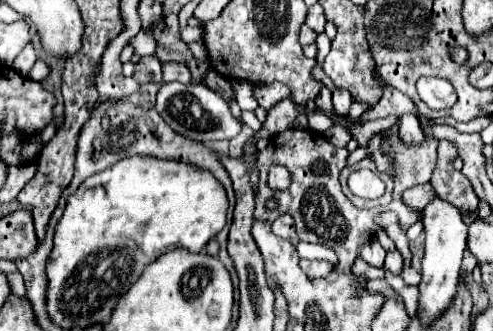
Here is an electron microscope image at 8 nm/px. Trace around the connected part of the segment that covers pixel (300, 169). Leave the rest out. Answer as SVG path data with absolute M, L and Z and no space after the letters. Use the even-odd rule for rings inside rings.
M290 127L278 135L274 135L264 151L258 153L258 171L260 171L260 181L258 181L258 193L256 193L256 221L274 221L276 215L280 213L290 213L294 217L298 237L300 241L316 243L322 241L322 245L330 247L336 251L340 257L340 263L336 265L336 271L340 273L350 273L350 265L356 259L356 249L360 249L364 243L368 243L376 229L372 217L374 211L358 211L348 197L342 195L340 189L340 169L344 167L348 151L342 147L334 147L326 137L316 135L312 129L298 129ZM280 163L286 165L292 171L292 185L286 191L272 191L266 183L268 179L268 167ZM268 197L276 197L280 201L280 207L276 211L268 211L264 207Z

